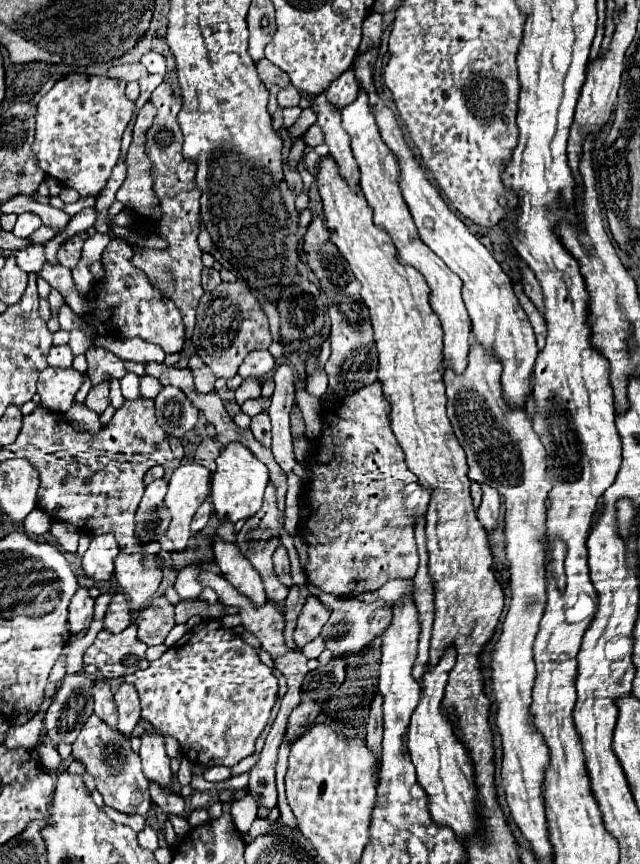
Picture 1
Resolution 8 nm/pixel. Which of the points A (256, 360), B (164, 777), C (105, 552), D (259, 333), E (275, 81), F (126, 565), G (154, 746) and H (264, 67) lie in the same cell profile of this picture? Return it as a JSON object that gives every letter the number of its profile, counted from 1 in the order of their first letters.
{"A":1,"B":2,"C":3,"D":4,"E":5,"F":6,"G":2,"H":5}

